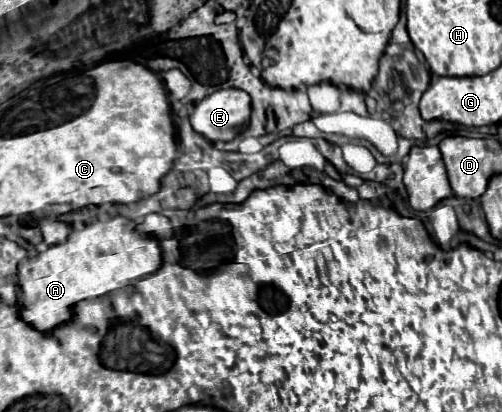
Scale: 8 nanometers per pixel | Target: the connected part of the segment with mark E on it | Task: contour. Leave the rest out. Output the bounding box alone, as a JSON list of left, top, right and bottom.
[191,88,251,140]

